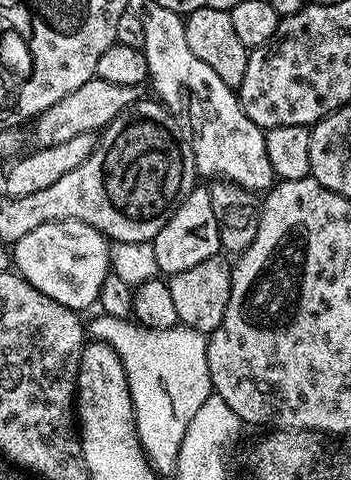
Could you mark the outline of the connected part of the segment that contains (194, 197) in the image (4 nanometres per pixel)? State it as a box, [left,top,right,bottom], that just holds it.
[151,186,222,277]

